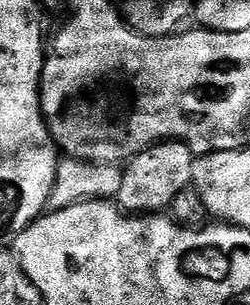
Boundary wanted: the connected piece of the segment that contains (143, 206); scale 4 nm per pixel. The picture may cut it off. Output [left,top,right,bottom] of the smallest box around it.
[117,140,192,215]

